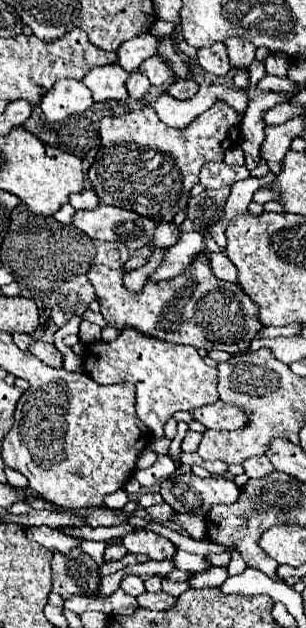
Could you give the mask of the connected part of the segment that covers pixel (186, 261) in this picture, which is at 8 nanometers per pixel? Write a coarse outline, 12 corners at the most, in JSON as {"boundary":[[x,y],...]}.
{"boundary":[[183,232],[149,280],[179,276],[205,248],[203,234]]}

